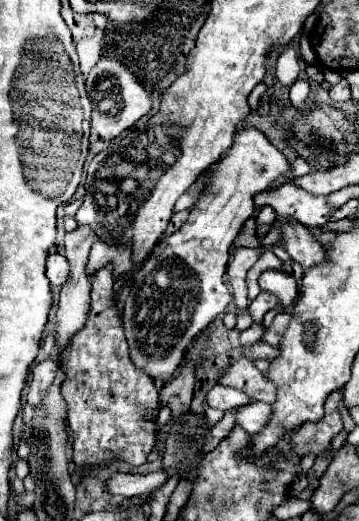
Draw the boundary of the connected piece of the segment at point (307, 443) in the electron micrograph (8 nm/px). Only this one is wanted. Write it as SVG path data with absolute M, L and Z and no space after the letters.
M341 390L331 392L325 400L325 416L319 422L309 422L307 426L301 426L299 432L291 436L295 452L299 456L305 456L309 452L315 452L317 456L323 454L329 448L331 438L343 430L339 402L341 402Z

